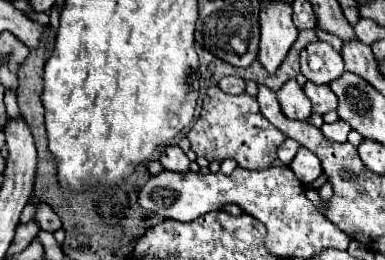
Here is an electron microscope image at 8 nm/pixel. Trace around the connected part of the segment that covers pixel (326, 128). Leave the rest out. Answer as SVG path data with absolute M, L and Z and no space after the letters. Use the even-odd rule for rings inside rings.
M338 119L336 123L330 123L330 125L324 123L320 129L322 129L324 137L328 137L332 141L338 141L338 143L346 141L346 135L350 133L350 125L346 121L342 121L342 119Z

